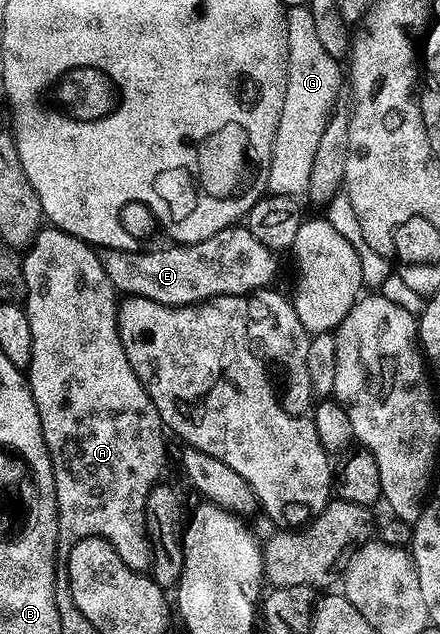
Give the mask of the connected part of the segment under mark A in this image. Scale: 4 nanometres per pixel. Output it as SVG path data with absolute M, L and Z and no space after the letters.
M47 225L35 235L30 246L22 256L23 276L25 285L22 290L27 294L25 306L29 325L33 329L33 357L29 368L29 382L33 401L37 405L37 413L41 417L41 433L45 437L45 445L49 449L53 481L55 482L55 504L59 510L59 538L64 544L76 543L90 535L102 535L113 545L115 552L135 571L146 572L151 566L151 538L147 535L147 518L145 517L145 501L149 497L151 488L160 482L163 466L167 463L167 443L163 440L165 428L163 418L157 413L149 393L141 385L137 373L133 373L133 365L129 365L129 357L125 357L125 349L121 345L119 324L117 322L117 292L105 269L99 260L99 251L91 244L65 233L61 229Z

